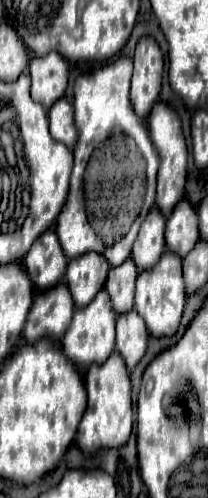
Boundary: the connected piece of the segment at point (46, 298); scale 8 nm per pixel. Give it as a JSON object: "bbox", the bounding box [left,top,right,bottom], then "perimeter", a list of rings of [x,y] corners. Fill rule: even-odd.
{"bbox":[24,284,74,342],"perimeter":[[[56,284],[38,292],[24,326],[26,340],[32,342],[40,336],[52,336],[52,340],[60,340],[70,324],[72,312],[74,300],[66,284]]]}

